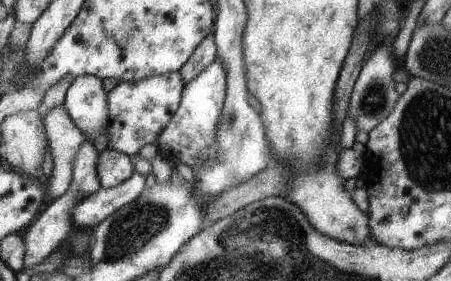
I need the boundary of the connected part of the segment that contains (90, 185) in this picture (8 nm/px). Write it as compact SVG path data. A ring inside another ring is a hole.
M83 141L73 158L72 176L68 187L76 190L76 195L81 198L94 194L101 188L96 172L97 154L93 144Z

